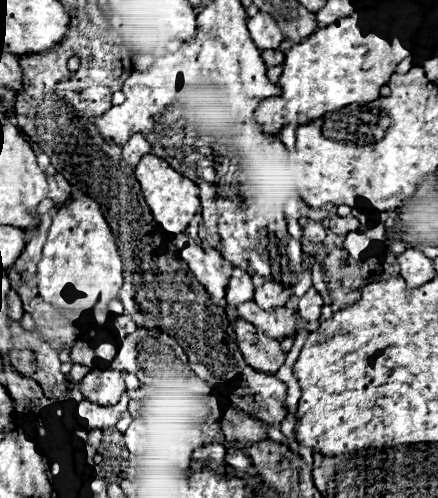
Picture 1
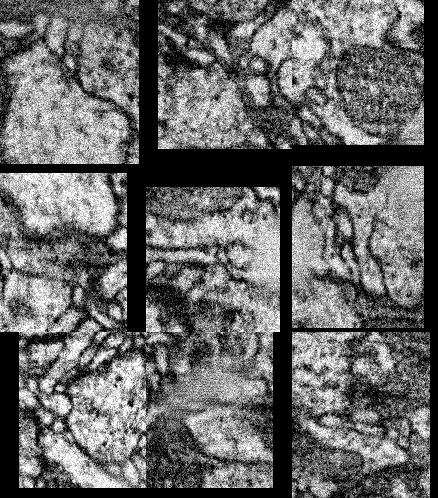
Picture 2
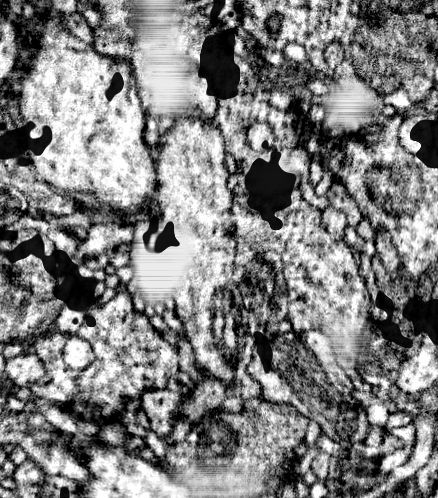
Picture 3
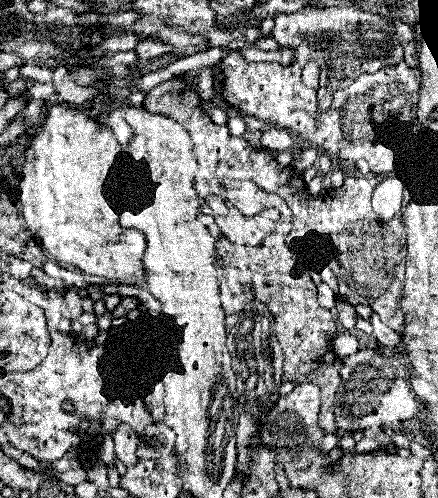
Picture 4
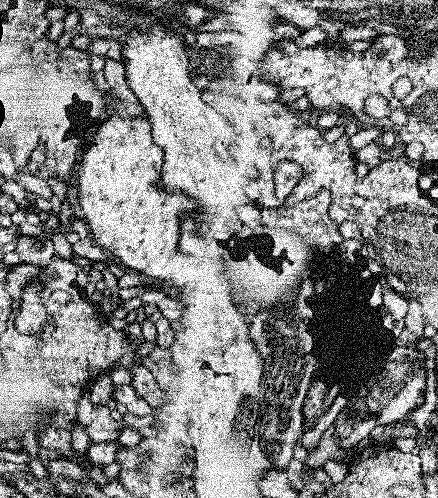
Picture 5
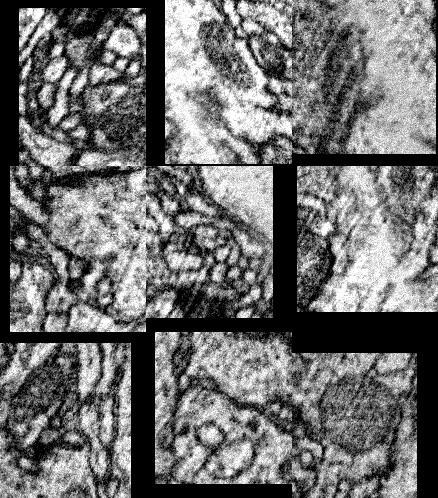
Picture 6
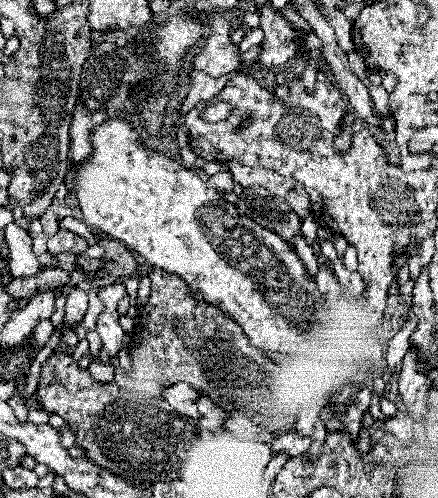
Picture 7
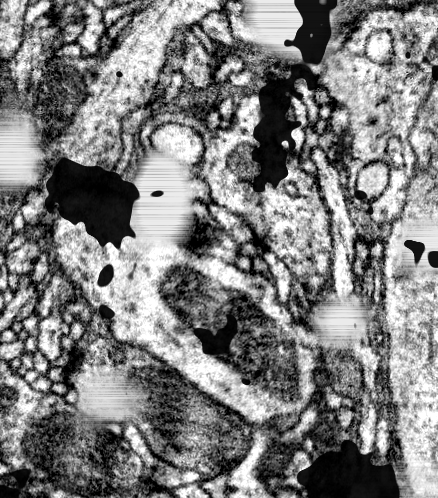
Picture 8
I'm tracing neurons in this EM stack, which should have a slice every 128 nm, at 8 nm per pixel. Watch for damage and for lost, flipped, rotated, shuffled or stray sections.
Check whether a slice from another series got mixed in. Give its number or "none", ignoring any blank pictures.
1

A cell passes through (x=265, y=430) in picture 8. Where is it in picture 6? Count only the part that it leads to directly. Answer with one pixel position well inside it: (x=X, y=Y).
(x=359, y=420)

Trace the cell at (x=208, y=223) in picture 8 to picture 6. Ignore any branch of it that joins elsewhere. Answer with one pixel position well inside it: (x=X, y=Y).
(x=283, y=72)

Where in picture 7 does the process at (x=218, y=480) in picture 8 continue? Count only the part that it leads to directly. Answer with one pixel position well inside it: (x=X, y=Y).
(x=295, y=443)

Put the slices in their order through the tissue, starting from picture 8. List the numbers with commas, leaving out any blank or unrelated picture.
8, 7, 6, 5, 4, 3, 2

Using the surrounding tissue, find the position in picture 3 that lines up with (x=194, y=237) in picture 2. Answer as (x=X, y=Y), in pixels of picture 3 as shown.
(x=207, y=162)

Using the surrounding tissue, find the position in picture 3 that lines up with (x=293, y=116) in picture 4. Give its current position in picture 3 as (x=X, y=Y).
(x=308, y=53)

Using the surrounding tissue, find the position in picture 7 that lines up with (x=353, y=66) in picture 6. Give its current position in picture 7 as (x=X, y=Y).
(x=74, y=73)

